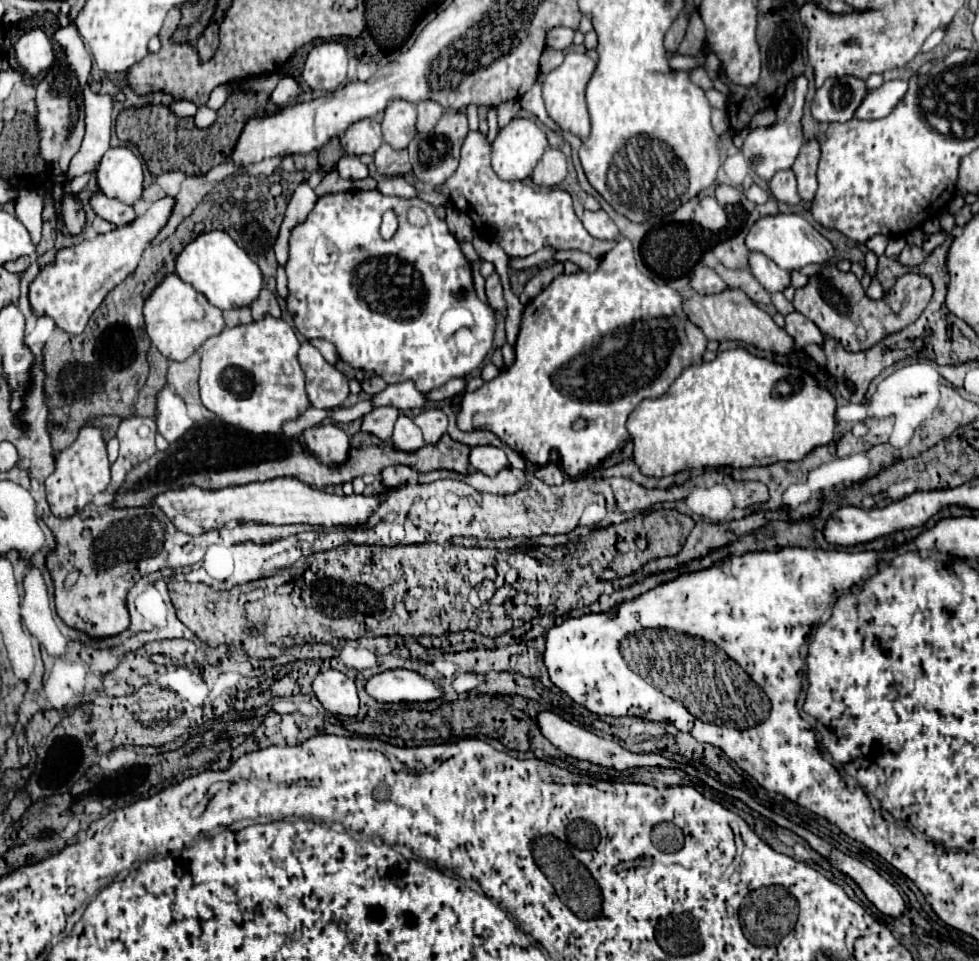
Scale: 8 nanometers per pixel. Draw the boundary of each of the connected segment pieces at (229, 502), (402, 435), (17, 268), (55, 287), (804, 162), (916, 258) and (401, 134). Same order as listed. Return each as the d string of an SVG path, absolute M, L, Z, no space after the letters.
M275 478L269 482L255 482L243 486L229 486L223 490L201 490L197 486L185 486L179 490L169 490L155 498L155 504L165 512L165 516L191 536L205 534L223 528L231 520L257 522L257 524L311 524L311 526L365 526L371 514L379 508L379 496L337 496L325 490L303 484L297 478Z
M399 416L393 430L393 448L399 452L417 452L425 446L421 430L415 426L415 422L407 416Z
M21 256L21 258L15 260L15 262L3 264L3 268L9 270L9 272L13 272L13 274L21 274L21 272L25 272L25 270L29 268L29 258L27 258L27 256Z
M165 196L165 198L157 200L157 202L153 202L149 206L149 210L143 216L137 216L131 224L119 226L119 228L115 228L113 232L107 232L107 234L99 234L93 240L83 240L83 244L75 244L71 248L59 250L57 252L57 260L53 264L41 268L41 272L37 274L37 278L33 280L33 284L29 288L29 300L31 300L31 306L33 306L35 314L37 316L47 314L47 316L55 318L55 322L57 322L57 326L61 330L65 330L69 334L81 334L85 330L91 314L103 302L103 298L137 268L137 264L141 260L141 254L147 248L147 244L151 244L153 238L167 224L167 220L169 220L169 216L173 212L173 206L175 206L175 198L173 196Z
M819 140L813 142L805 142L805 146L801 148L801 154L797 156L795 164L793 164L793 172L797 176L797 186L799 186L799 196L801 200L811 202L815 192L817 192L817 164L819 164Z
M907 244L903 250L901 250L901 254L899 254L899 264L903 264L903 266L917 266L917 264L921 264L923 260L925 260L925 254L923 254L923 250L919 248L919 246L915 246L915 244Z
M393 100L383 118L383 140L391 144L395 150L403 150L409 146L409 142L417 136L415 130L415 104L405 100Z

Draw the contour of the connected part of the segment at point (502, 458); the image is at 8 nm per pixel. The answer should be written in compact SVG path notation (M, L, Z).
M475 446L471 448L471 466L485 476L497 476L503 468L507 468L507 456L503 450L495 446Z

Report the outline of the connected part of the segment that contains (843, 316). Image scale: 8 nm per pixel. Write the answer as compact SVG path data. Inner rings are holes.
M823 266L819 274L809 278L809 284L805 288L799 288L795 292L793 306L799 314L811 318L825 336L839 340L849 352L865 352L885 336L913 324L931 300L931 294L933 286L929 278L919 274L905 274L881 300L869 300L853 272L839 272L837 266Z

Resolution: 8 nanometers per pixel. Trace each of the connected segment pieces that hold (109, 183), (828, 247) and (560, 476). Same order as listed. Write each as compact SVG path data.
M109 148L97 168L99 188L115 200L135 204L143 194L143 168L129 148Z
M777 214L757 220L747 236L747 248L769 256L785 270L801 270L807 264L825 264L835 254L833 244L799 214Z
M547 464L539 468L539 480L543 480L549 486L559 486L565 480L565 472L559 468L559 464Z

